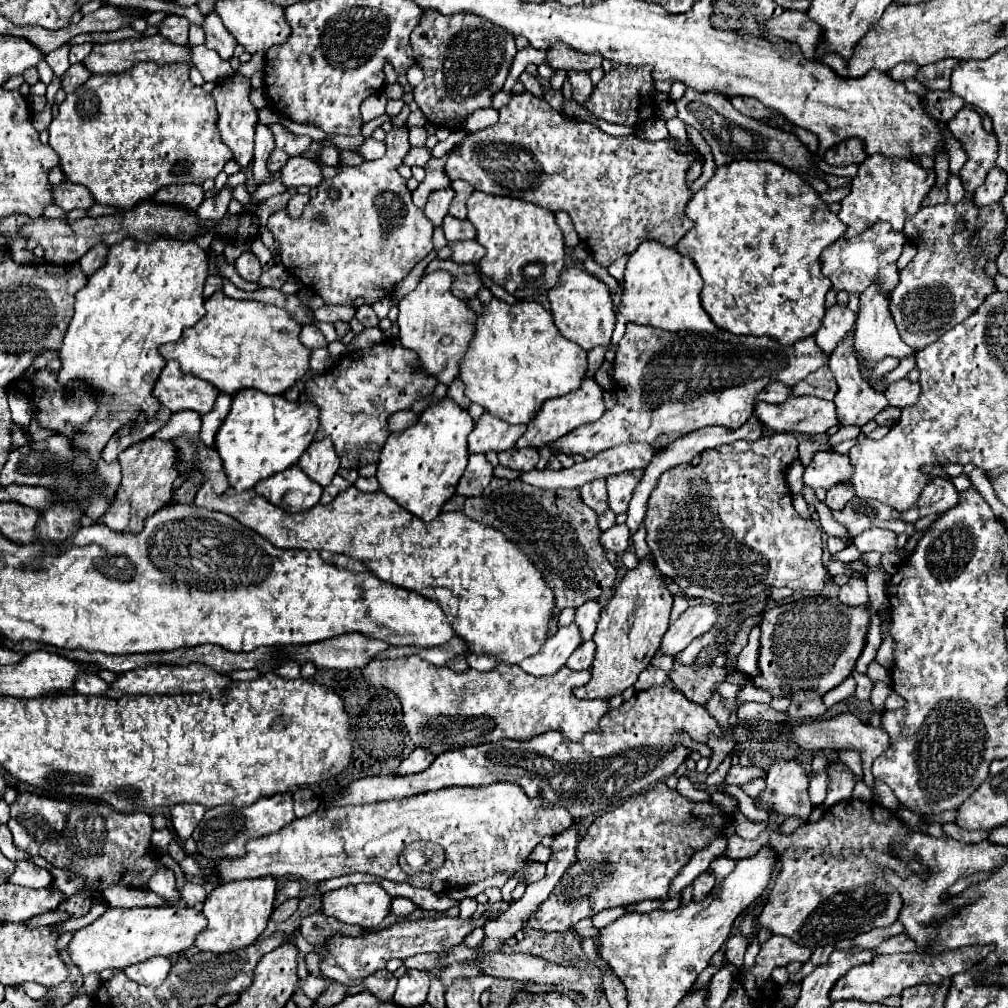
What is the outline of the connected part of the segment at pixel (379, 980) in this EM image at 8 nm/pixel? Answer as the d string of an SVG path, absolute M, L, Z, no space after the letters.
M380 973L364 979L364 989L374 993L382 1001L390 1001L396 989L396 977L392 973Z

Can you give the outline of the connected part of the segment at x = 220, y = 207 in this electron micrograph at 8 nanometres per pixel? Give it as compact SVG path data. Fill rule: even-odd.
M222 187L214 199L204 199L204 203L196 209L200 221L208 221L208 219L220 221L224 217L224 213L228 211L230 199L232 199L232 189L230 187Z

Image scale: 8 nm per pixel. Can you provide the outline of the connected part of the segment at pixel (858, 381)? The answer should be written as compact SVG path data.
M848 335L840 347L836 347L836 351L830 355L830 361L828 361L828 367L838 383L838 393L834 397L834 405L836 405L836 413L838 413L838 421L842 427L850 427L850 425L856 425L856 427L862 427L866 425L868 421L872 421L880 411L884 411L888 407L888 401L882 393L876 393L858 373L858 363L856 363L856 357L854 357L854 347L852 347L852 335Z

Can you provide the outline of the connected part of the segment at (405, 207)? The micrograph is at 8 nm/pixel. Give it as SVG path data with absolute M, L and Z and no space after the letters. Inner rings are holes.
M394 127L386 135L384 143L388 151L382 159L364 161L356 167L340 167L336 177L322 181L318 187L318 195L308 201L300 217L290 217L286 209L280 209L268 219L268 229L272 231L282 251L282 265L298 281L310 285L314 293L324 299L326 305L354 307L356 297L366 299L366 305L374 305L376 301L388 297L394 287L414 269L414 265L432 251L434 225L424 217L422 209L412 203L406 179L402 179L396 171L410 149L408 131ZM330 191L336 191L338 197L332 199Z

